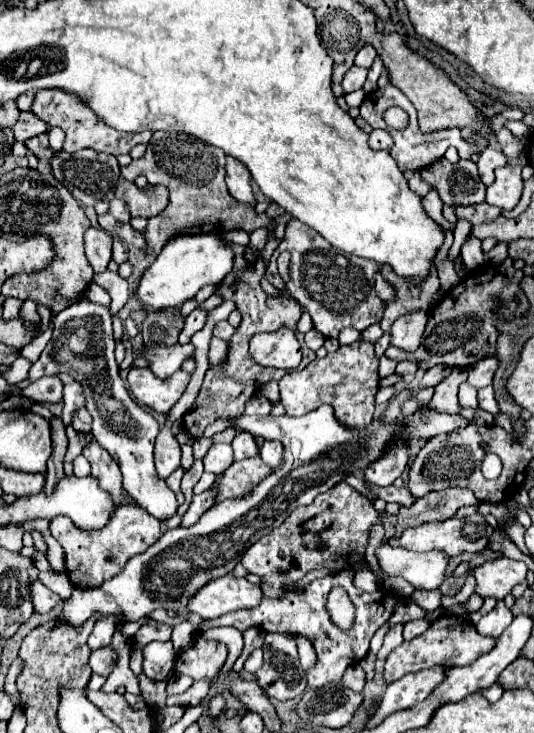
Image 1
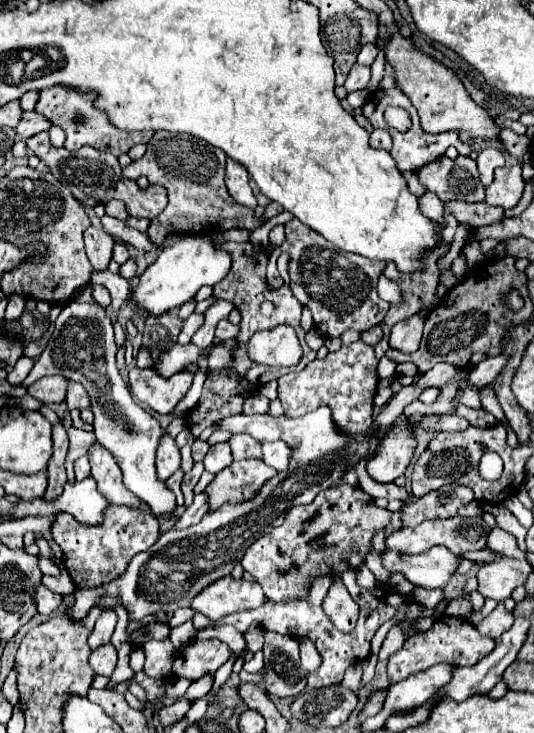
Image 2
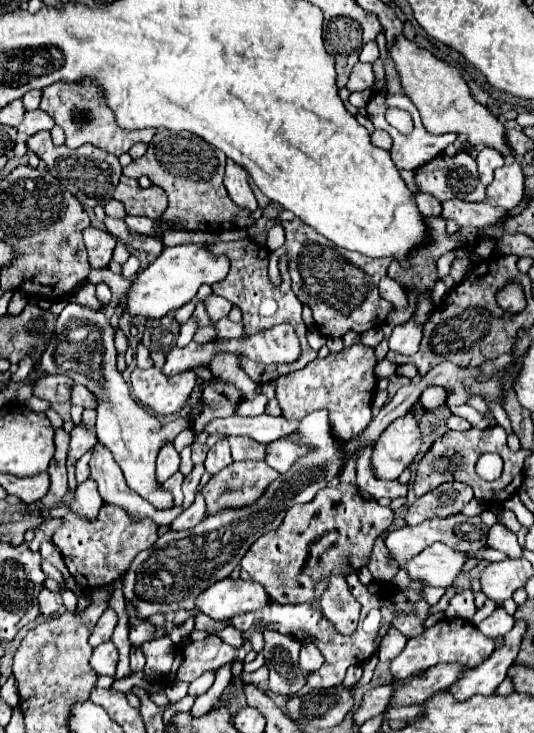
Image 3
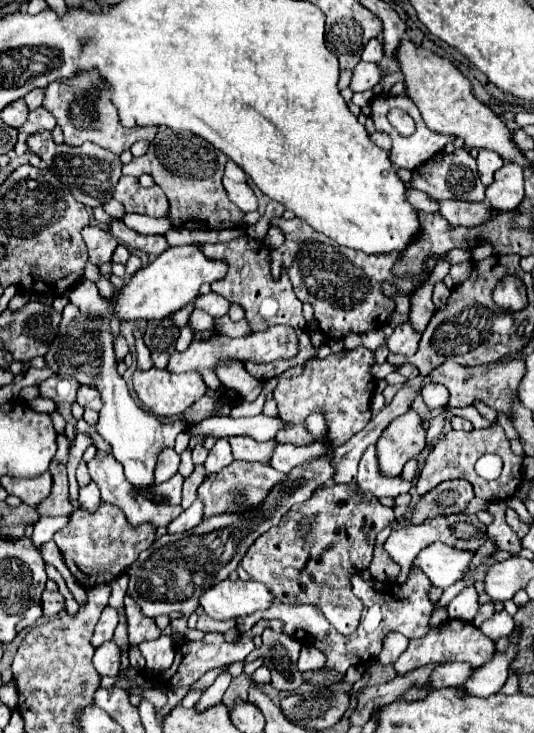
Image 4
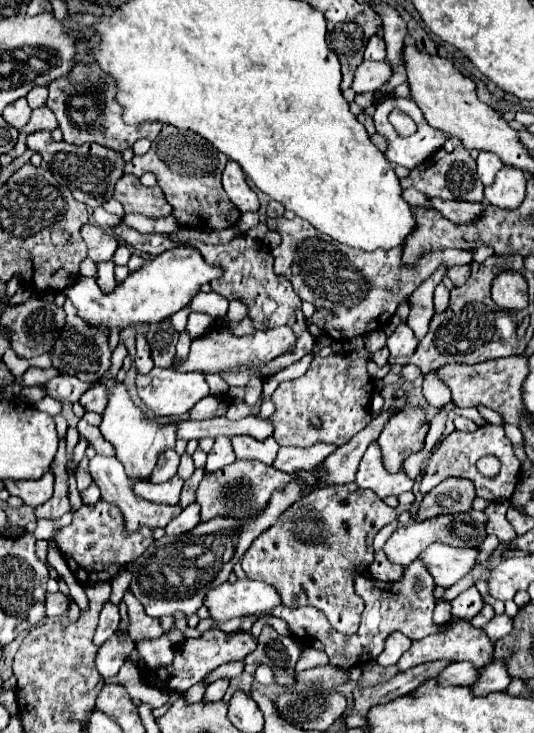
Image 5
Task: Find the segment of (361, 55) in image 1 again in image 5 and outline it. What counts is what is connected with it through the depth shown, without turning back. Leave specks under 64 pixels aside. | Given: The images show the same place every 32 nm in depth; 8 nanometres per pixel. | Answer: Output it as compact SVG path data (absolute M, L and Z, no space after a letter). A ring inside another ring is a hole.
M374 34L366 44L364 60L384 60L384 58L386 58L386 42L382 36Z

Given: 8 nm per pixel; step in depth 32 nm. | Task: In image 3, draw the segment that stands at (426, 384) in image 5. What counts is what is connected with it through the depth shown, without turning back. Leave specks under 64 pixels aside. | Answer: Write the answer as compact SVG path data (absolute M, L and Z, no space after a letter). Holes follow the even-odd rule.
M429 386L420 396L421 403L427 408L435 408L446 400L446 390L441 386Z

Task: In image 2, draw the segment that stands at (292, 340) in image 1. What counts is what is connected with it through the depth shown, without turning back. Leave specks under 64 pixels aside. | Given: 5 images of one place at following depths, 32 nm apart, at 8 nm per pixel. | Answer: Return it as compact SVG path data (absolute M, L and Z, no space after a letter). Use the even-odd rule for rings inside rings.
M288 324L266 332L256 332L246 342L246 350L254 362L266 366L292 366L298 364L302 356L298 336Z

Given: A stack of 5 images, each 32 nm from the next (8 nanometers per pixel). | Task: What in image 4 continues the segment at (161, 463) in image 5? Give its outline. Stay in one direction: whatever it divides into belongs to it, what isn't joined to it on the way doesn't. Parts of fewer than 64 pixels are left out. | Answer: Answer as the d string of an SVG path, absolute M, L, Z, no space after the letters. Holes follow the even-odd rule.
M166 448L164 452L160 452L156 470L154 470L154 484L160 484L160 482L168 480L170 476L174 476L178 472L178 464L180 464L180 456L174 450Z

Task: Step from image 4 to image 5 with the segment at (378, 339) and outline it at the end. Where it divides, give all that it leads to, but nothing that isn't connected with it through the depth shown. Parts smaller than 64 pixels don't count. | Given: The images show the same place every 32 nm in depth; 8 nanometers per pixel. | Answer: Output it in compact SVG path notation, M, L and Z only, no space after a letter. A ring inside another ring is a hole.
M374 330L374 332L366 334L364 336L364 344L366 344L366 350L370 354L378 352L380 348L384 348L386 346L386 334L384 334L384 330Z

